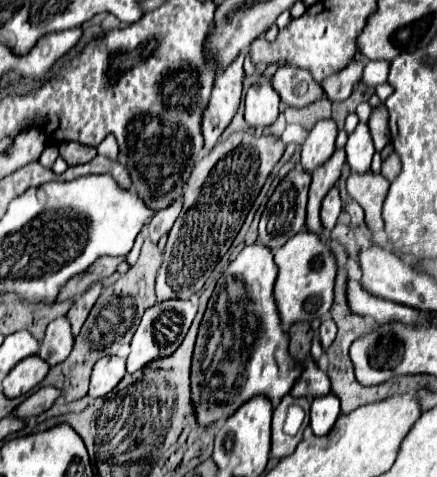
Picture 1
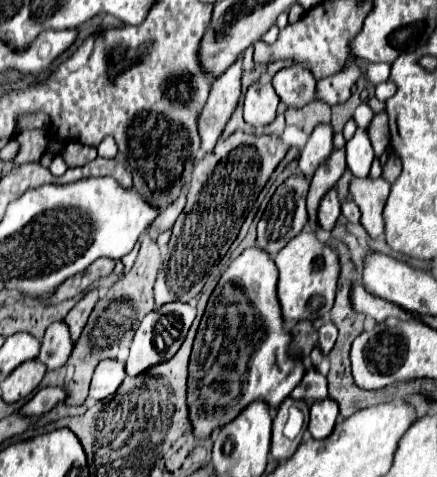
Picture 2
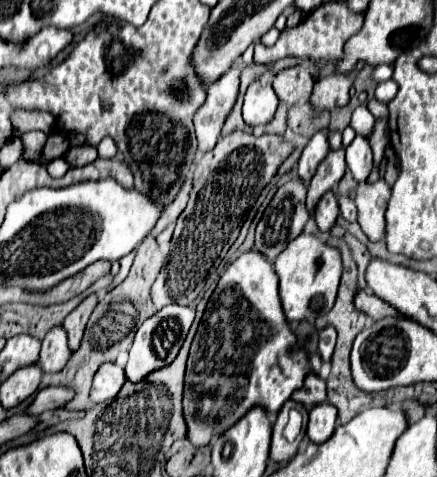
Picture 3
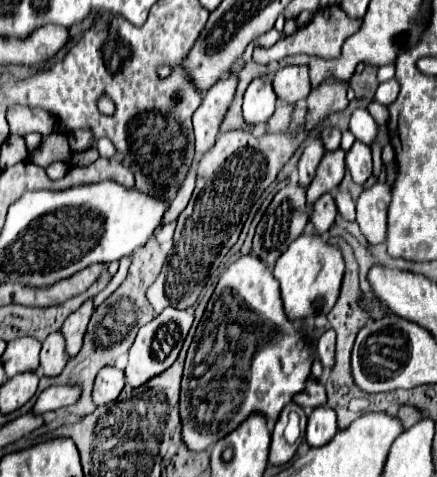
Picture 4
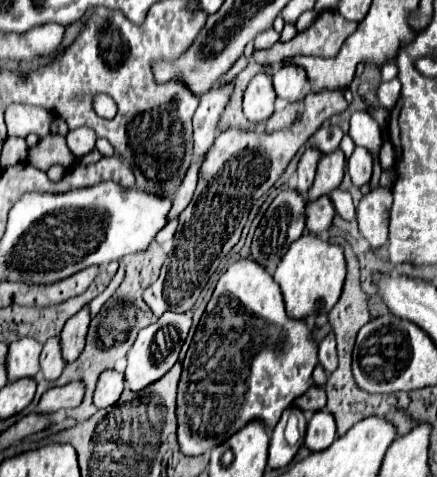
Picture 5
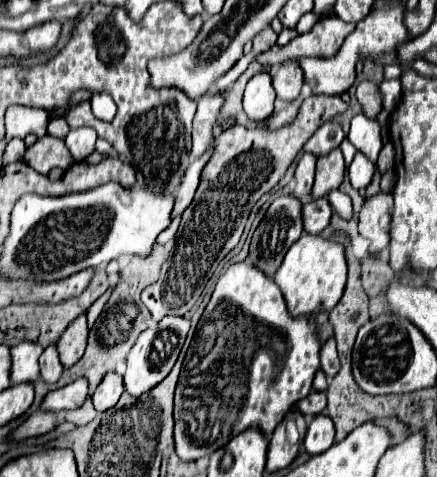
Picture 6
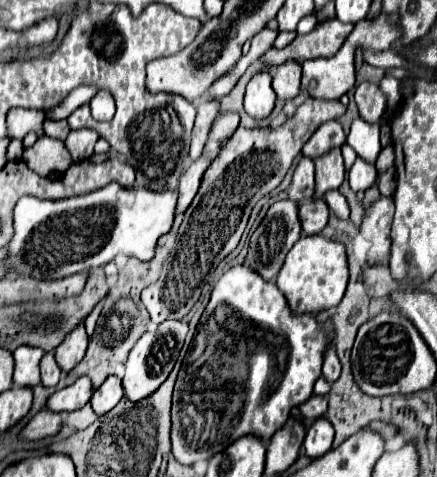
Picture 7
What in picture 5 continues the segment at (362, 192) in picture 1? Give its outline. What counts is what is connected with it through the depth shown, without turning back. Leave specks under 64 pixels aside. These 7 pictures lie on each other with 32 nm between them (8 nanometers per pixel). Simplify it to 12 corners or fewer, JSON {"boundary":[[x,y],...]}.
{"boundary":[[392,192],[364,194],[356,220],[370,250],[388,244]]}

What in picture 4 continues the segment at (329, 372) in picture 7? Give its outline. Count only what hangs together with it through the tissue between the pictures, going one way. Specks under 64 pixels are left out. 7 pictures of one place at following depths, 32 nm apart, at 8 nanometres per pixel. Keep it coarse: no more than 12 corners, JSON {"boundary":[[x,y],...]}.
{"boundary":[[330,328],[318,340],[318,360],[334,366],[336,332]]}

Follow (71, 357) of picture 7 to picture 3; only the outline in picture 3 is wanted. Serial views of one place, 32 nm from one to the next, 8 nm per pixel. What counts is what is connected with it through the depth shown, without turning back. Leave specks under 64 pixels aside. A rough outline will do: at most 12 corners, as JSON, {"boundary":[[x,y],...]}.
{"boundary":[[90,294],[66,316],[62,328],[68,334],[68,348],[76,352],[96,294]]}

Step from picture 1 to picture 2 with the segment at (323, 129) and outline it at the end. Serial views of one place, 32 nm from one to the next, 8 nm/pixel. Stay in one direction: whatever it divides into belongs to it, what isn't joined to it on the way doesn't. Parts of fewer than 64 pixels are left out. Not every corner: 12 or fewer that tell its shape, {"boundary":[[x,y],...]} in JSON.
{"boundary":[[320,124],[300,154],[306,178],[330,156],[330,124]]}

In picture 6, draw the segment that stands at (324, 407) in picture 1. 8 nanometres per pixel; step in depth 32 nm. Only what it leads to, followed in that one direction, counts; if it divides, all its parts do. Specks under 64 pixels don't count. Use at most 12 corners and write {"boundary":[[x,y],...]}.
{"boundary":[[326,414],[314,416],[304,438],[310,456],[334,444],[334,424]]}

